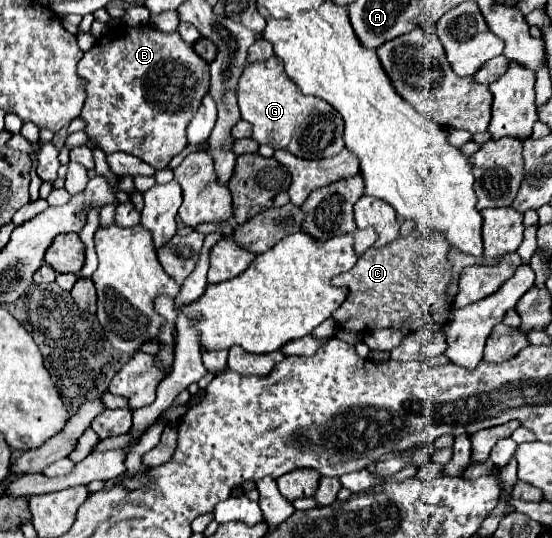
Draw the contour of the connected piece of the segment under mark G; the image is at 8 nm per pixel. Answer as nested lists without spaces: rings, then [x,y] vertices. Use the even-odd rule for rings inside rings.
[[[275,54],[245,68],[237,98],[241,118],[253,124],[253,138],[259,144],[269,144],[275,150],[289,150],[301,158],[333,158],[345,148],[341,114],[337,114],[329,102],[303,94],[289,80],[283,62]]]

